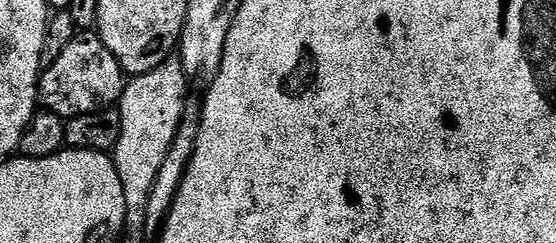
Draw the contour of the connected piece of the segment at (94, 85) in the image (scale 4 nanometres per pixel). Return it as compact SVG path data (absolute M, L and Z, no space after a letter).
M76 33L56 55L52 64L43 68L40 76L38 99L47 110L60 115L65 121L82 113L107 111L115 108L124 92L126 76L119 61L106 49L96 33Z

